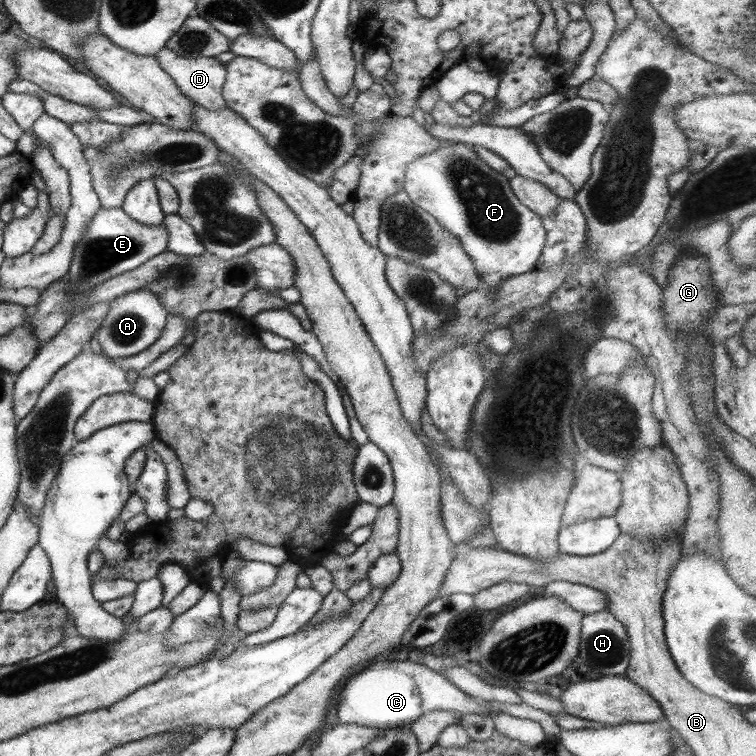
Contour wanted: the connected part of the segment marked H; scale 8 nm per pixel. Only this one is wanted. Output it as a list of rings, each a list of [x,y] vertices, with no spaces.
[[[607,609],[601,612],[584,614],[581,618],[581,630],[579,630],[579,646],[577,656],[582,664],[597,670],[599,676],[619,675],[623,676],[629,660],[630,642],[625,633],[625,627],[617,621]]]

